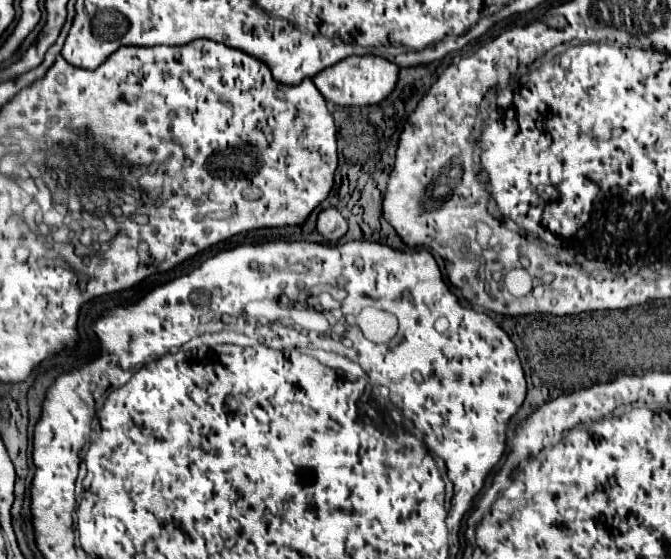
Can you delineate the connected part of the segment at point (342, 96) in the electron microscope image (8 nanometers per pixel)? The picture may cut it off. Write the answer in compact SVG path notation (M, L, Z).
M347 56L337 66L329 66L329 70L321 70L317 78L311 78L317 90L323 94L325 100L331 100L339 106L371 106L379 104L383 98L387 98L397 82L399 68L381 58L381 56Z

